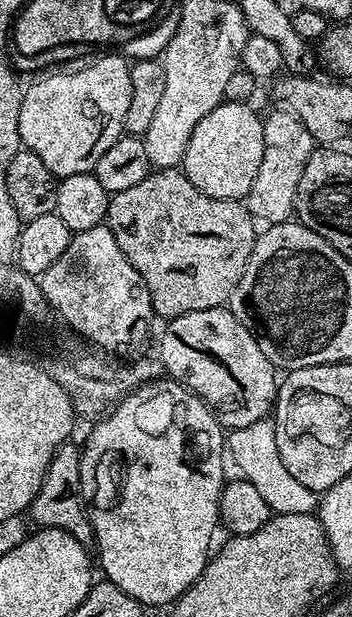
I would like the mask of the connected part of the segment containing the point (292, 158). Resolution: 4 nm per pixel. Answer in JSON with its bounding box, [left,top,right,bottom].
[245,109,317,225]

